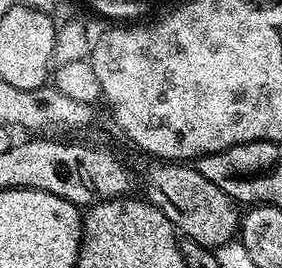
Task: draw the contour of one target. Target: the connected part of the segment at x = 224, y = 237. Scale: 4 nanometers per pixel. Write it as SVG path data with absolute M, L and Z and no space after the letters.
M159 159L153 160L151 164L144 173L144 185L148 188L147 200L164 212L177 234L189 241L202 243L213 251L239 234L241 206L219 187L214 187L214 183L205 179L195 167L188 163Z

